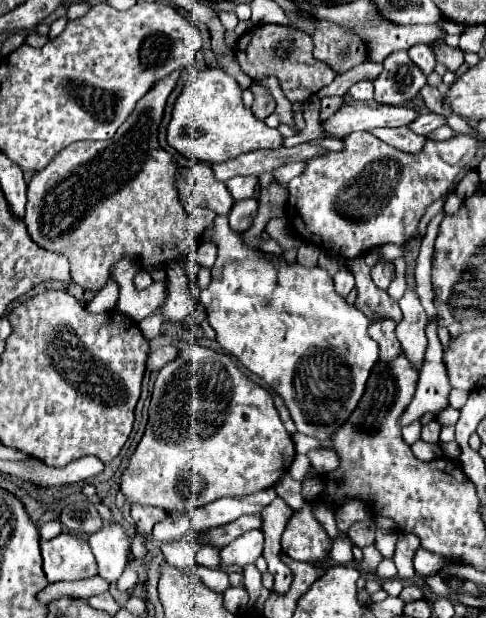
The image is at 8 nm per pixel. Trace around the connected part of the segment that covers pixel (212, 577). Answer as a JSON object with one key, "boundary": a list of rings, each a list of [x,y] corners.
{"boundary":[[[196,563],[194,569],[196,569],[196,573],[200,575],[200,579],[206,583],[206,587],[210,587],[212,591],[222,593],[222,591],[226,591],[226,589],[230,587],[230,583],[228,583],[228,573],[222,573],[222,571],[216,571],[216,569],[208,569],[208,567],[198,565],[198,563]]]}

